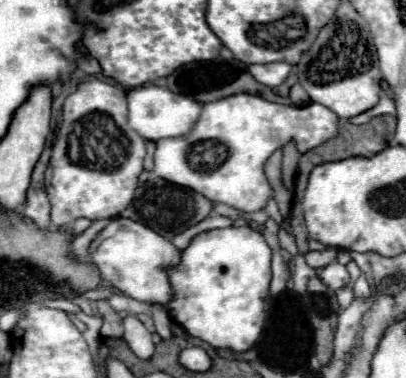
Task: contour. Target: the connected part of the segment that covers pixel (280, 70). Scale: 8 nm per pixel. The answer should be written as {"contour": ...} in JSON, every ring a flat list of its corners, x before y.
{"contour":[[277,61,277,63,267,63,267,65,249,65,247,71,259,83,263,83,267,87,277,87,287,79,287,75,291,71,291,65,283,63,283,61]]}

